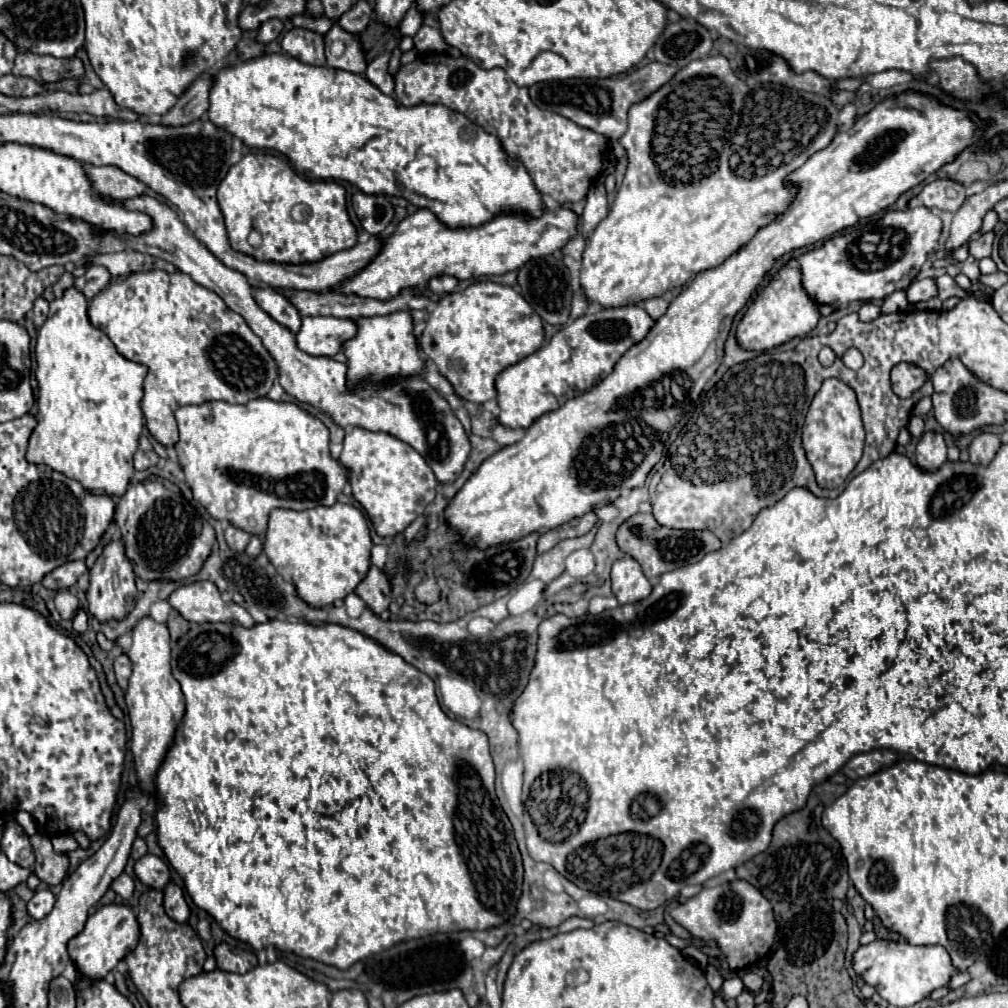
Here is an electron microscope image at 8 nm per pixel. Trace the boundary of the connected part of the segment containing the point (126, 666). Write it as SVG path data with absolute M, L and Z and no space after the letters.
M121 654L119 658L115 658L115 676L117 676L117 684L121 686L121 690L127 688L127 680L131 676L131 660L127 658L127 654Z

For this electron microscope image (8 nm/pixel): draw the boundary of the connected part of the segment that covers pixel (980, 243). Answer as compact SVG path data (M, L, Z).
M987 232L981 238L977 238L975 242L969 242L969 254L975 256L977 260L981 260L991 254L991 246L993 246L993 232Z

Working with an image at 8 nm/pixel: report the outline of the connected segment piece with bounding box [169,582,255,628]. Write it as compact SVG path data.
M193 582L187 586L179 586L169 604L179 610L179 614L189 622L229 622L245 628L255 626L251 614L235 602L225 602L211 582Z

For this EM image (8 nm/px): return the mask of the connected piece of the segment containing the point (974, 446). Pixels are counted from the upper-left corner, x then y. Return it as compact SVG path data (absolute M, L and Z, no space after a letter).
M983 432L983 434L977 434L969 446L969 460L971 464L981 464L981 466L987 466L995 452L999 450L1001 442L999 442L999 436L997 434L989 434L989 432Z

